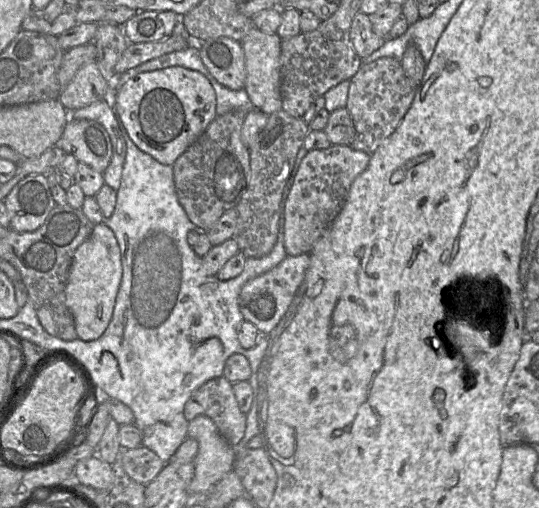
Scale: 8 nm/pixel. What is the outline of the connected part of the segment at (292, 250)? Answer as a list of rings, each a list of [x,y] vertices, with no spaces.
[[[331,145],[325,149],[309,150],[305,155],[290,188],[284,209],[284,247],[286,255],[308,253],[315,242],[330,227],[341,211],[354,179],[368,166],[370,154],[355,150],[349,145]]]

